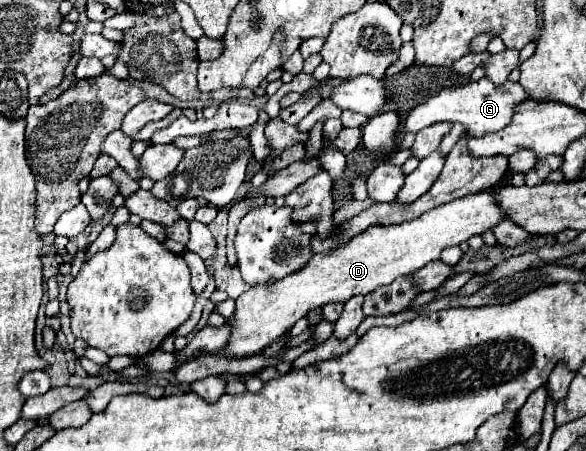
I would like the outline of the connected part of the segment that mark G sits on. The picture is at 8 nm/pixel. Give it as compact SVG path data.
M480 79L462 87L454 87L454 89L444 89L440 91L436 97L430 97L428 101L420 103L414 107L414 111L408 115L408 123L406 127L412 129L412 133L416 135L418 131L422 131L424 127L430 127L438 121L450 121L450 123L462 123L466 125L466 133L470 137L482 137L486 133L492 131L500 131L502 127L506 127L516 111L516 105L530 101L530 93L520 85L520 83L512 83L506 81L500 87L494 87L488 79Z

